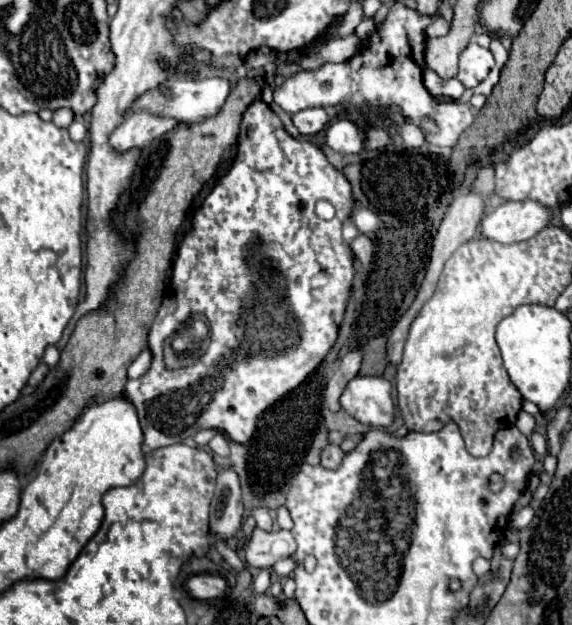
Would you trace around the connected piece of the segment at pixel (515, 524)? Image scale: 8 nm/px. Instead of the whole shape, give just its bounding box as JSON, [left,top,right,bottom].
[509,506,535,530]

